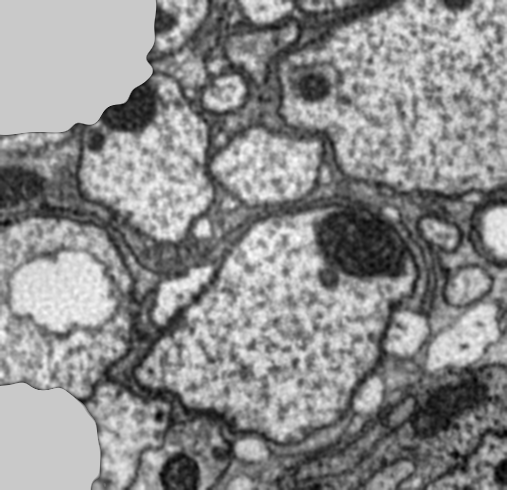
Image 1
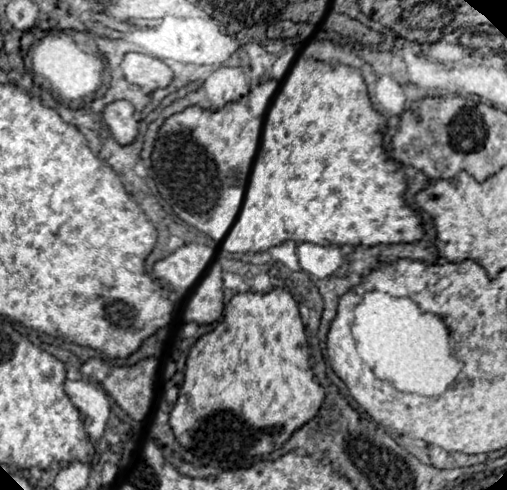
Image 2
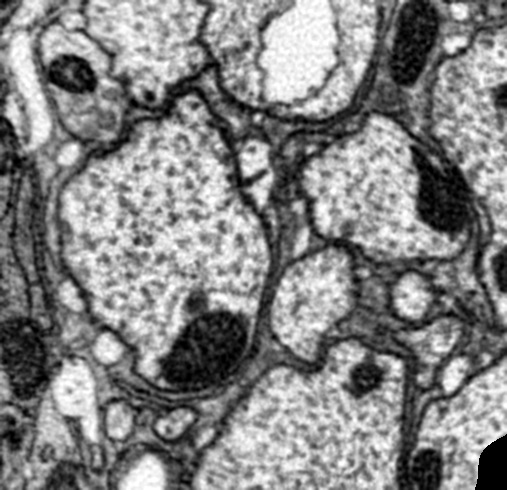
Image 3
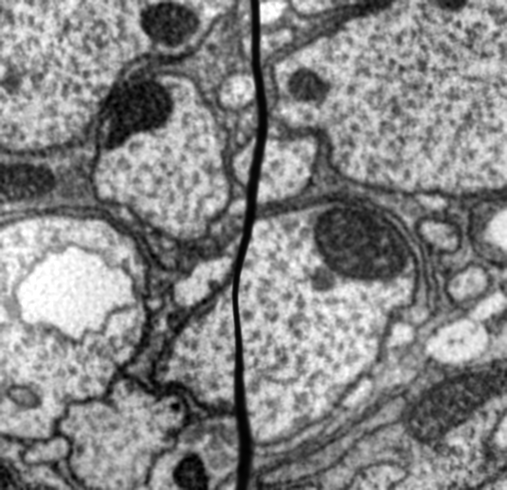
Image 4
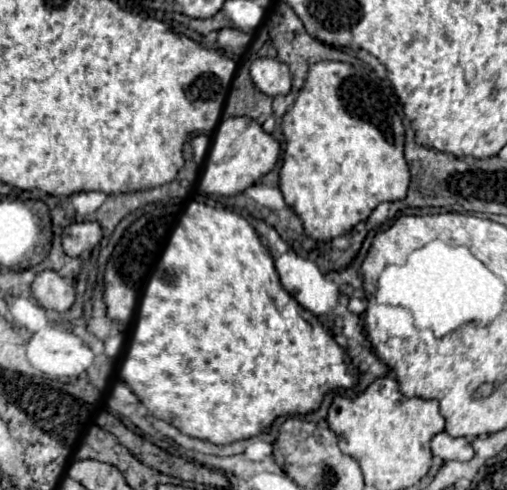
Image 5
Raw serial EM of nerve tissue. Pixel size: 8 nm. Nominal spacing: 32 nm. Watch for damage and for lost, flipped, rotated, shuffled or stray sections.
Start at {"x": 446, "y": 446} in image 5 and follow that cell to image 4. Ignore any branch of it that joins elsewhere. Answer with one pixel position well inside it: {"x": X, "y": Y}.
{"x": 58, "y": 448}

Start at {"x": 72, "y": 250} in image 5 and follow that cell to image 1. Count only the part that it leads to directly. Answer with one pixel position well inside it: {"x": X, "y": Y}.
{"x": 438, "y": 233}

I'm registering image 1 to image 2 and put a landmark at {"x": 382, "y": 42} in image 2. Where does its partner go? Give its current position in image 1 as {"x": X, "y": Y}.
{"x": 289, "y": 478}

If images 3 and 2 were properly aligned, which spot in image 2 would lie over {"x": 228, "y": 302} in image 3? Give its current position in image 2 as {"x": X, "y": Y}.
{"x": 225, "y": 208}

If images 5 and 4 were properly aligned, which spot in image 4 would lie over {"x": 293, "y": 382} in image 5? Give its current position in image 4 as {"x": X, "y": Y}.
{"x": 224, "y": 375}

